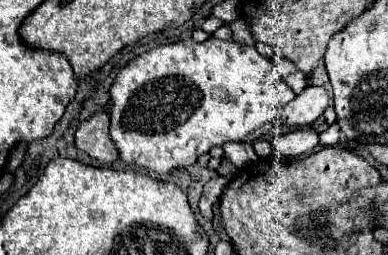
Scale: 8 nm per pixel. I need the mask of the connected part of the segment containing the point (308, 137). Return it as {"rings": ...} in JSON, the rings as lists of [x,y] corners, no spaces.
{"rings":[[[311,127],[295,129],[285,135],[275,136],[270,143],[273,150],[283,157],[299,157],[303,153],[311,153],[319,145],[319,133]]]}

